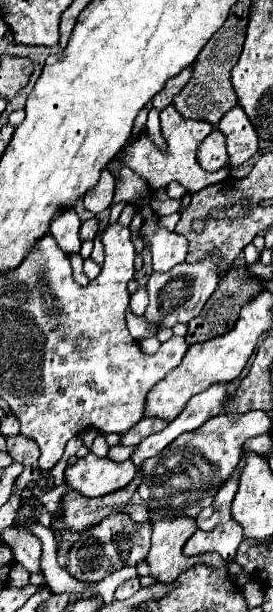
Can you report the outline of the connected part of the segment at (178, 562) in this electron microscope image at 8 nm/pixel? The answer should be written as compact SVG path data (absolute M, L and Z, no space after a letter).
M176 518L176 520L162 520L156 522L152 526L152 546L150 552L146 556L146 562L150 566L150 576L156 578L156 582L160 584L170 584L178 578L178 574L182 574L184 570L192 568L197 562L204 562L210 568L227 567L228 561L224 560L218 553L210 552L199 556L188 557L182 554L182 548L186 544L186 540L196 532L196 522L192 518Z

